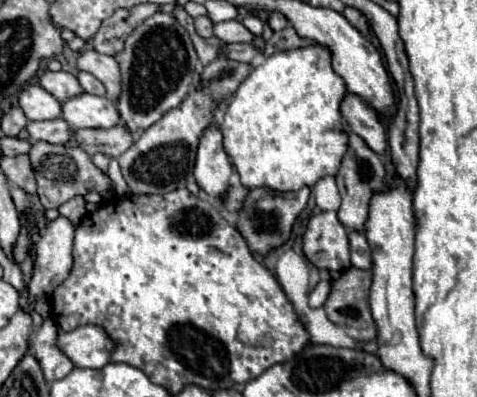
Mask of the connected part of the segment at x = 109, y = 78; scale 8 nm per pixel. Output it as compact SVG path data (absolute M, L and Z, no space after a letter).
M85 49L79 53L77 67L79 71L87 71L95 75L107 87L107 95L111 99L117 99L121 91L121 75L119 75L117 61L113 57L97 53L95 49Z

